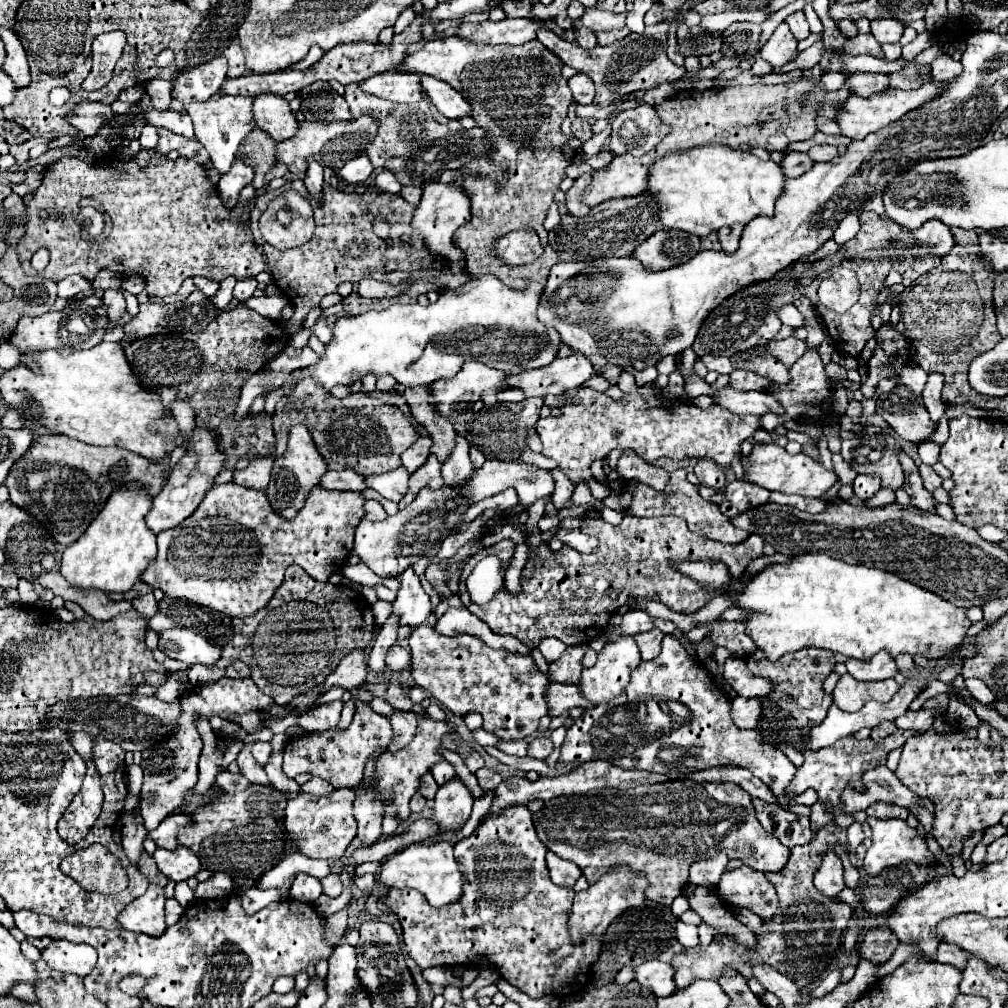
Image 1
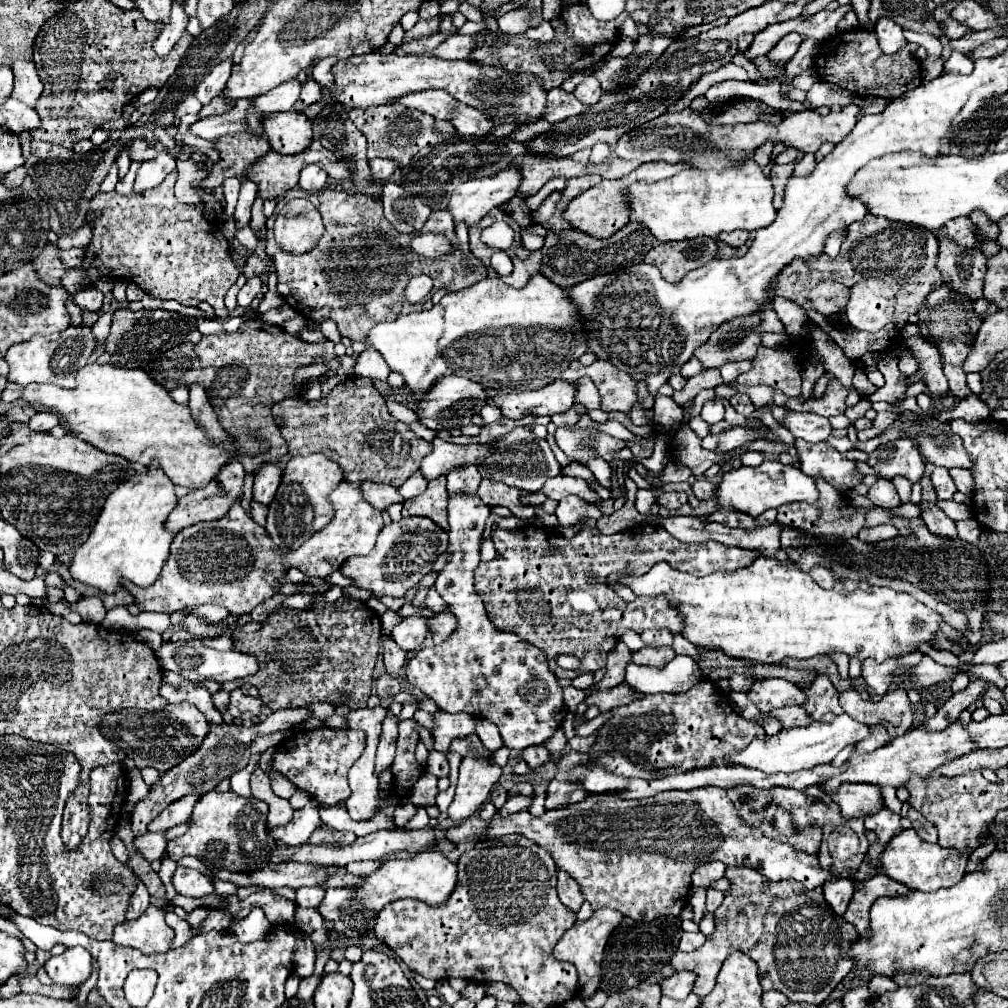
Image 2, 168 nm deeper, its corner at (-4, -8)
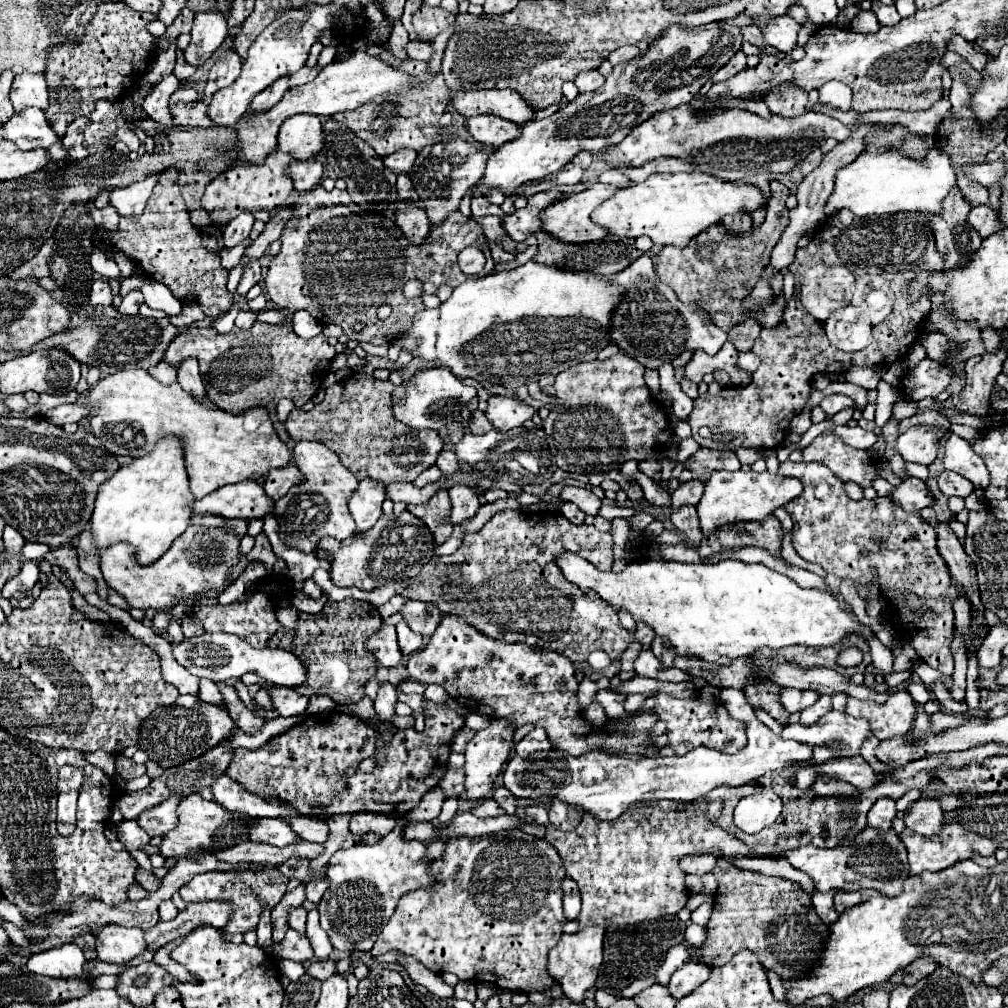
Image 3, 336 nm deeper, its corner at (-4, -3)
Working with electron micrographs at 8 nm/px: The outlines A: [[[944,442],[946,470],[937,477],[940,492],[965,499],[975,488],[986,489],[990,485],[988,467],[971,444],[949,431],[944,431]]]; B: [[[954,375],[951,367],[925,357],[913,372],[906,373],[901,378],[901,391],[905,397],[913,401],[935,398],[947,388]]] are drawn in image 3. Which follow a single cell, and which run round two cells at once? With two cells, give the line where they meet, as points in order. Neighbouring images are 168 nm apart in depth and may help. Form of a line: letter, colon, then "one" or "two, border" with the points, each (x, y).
A: two, border (946, 470), (957, 471), (975, 487)
B: one

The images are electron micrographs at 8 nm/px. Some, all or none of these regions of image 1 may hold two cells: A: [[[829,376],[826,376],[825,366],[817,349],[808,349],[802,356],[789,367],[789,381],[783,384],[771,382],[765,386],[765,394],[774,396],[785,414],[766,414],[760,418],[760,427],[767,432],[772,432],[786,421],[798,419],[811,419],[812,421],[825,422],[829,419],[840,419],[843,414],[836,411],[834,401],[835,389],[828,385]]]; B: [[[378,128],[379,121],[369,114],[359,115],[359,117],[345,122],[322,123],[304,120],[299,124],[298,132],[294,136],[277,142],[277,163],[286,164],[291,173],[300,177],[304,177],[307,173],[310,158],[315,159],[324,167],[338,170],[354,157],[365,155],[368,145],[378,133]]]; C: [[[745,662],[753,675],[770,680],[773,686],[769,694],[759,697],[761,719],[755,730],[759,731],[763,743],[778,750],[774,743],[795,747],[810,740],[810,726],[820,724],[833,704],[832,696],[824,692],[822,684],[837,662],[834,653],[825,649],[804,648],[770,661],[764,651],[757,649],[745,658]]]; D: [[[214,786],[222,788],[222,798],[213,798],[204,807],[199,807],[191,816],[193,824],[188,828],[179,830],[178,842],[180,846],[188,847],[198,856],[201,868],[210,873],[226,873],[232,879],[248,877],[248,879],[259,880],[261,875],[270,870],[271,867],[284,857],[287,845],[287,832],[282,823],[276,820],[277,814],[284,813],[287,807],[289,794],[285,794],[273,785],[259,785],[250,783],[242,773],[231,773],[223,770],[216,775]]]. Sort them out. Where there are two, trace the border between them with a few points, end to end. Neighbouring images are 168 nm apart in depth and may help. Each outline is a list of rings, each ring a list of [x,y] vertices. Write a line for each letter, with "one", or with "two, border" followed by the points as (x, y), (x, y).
A: one
B: one
C: one
D: one

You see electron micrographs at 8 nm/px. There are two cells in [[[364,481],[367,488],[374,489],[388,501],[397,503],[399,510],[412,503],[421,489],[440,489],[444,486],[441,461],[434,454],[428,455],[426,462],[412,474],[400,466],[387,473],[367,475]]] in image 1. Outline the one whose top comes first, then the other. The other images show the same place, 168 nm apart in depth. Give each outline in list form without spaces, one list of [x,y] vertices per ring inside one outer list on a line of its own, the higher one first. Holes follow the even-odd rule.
[[[434,454],[428,455],[426,462],[420,466],[414,473],[410,474],[408,488],[402,500],[399,501],[399,510],[412,503],[421,489],[440,489],[444,486],[444,479],[441,475],[441,461]]]
[[[400,466],[387,473],[367,475],[364,481],[367,488],[378,491],[388,501],[398,503],[406,493],[409,478],[409,471]]]

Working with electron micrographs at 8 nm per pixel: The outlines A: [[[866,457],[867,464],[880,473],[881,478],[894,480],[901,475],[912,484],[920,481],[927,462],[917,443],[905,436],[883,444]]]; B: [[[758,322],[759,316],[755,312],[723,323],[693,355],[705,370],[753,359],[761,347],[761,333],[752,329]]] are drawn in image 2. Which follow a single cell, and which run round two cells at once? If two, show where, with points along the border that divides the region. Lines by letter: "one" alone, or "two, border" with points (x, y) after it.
A: one
B: one

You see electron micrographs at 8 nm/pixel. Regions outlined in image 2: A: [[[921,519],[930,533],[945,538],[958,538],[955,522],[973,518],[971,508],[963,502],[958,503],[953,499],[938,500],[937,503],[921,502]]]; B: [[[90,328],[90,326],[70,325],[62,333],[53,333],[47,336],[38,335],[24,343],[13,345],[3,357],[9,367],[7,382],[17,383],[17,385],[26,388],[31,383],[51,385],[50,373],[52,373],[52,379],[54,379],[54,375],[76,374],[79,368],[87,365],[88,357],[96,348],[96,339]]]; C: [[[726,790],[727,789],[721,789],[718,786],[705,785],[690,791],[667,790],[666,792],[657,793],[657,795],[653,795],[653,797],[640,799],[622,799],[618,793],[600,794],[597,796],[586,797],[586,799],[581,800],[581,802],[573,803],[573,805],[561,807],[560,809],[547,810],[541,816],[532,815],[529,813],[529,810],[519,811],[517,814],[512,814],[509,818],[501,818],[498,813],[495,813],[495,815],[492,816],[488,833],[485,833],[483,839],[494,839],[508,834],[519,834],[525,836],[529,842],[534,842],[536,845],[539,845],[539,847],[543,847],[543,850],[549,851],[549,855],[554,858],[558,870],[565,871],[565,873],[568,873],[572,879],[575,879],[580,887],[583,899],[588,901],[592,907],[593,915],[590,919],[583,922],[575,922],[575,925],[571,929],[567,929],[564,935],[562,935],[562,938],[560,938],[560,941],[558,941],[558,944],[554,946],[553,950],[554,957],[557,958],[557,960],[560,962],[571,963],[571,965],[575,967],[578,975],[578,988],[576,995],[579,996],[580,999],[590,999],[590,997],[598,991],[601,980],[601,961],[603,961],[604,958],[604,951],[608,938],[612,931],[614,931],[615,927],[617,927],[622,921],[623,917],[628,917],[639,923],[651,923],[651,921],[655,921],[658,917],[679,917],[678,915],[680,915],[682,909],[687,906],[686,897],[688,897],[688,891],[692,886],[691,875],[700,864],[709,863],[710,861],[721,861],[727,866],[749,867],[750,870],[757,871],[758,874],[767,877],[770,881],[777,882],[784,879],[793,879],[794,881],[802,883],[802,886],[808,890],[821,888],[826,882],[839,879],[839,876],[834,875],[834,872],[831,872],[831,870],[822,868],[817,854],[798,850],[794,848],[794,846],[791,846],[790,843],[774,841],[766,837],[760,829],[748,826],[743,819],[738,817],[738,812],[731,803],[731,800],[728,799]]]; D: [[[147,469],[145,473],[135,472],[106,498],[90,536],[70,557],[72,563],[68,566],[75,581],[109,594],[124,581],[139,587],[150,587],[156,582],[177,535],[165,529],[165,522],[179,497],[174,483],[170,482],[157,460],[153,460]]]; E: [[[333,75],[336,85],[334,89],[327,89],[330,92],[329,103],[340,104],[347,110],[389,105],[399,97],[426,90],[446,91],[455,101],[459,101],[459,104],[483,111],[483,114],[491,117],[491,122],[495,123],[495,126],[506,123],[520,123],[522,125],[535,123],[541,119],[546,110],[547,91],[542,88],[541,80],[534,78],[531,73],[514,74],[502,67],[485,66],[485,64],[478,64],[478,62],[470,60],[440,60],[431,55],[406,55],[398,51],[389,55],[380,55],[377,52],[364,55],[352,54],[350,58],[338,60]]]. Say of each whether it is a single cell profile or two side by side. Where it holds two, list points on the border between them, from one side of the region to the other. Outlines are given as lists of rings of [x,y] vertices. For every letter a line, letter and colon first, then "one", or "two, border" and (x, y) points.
A: two, border (935, 504), (945, 513), (954, 522)
B: one
C: two, border (593, 912), (597, 908), (608, 907), (617, 910), (623, 916)
D: one
E: one

